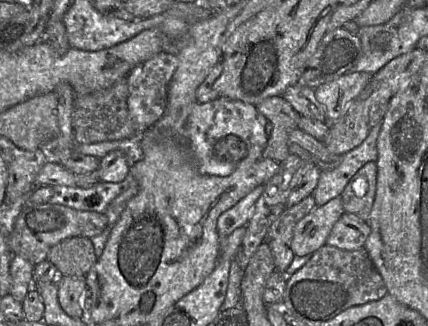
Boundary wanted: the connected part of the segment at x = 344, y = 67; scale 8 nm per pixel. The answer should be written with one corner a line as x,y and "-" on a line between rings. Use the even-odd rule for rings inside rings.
343,28
327,31
308,61
300,82
315,89
353,72
361,56
362,44
358,35

